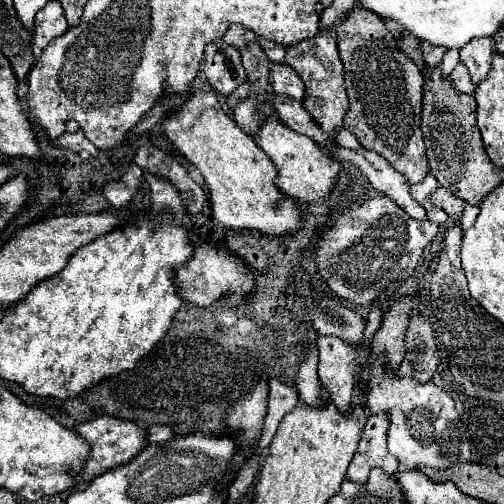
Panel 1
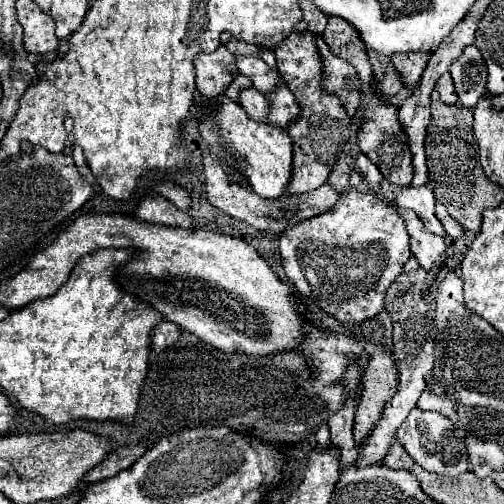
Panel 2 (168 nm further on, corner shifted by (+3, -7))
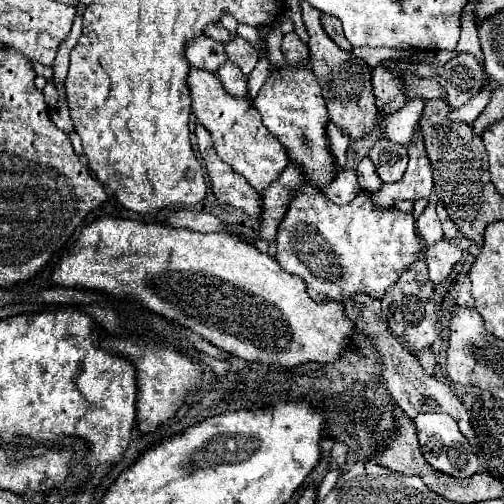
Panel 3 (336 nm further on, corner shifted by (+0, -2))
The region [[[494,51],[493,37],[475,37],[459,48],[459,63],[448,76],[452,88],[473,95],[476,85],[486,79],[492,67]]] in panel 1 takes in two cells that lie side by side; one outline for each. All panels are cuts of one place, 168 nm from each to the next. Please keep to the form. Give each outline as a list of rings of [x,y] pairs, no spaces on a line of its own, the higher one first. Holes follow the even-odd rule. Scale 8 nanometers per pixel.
[[[475,37],[463,48],[459,48],[459,63],[468,69],[472,84],[480,84],[486,79],[492,67],[494,51],[493,37]]]
[[[458,63],[455,66],[451,74],[448,76],[449,83],[452,83],[452,88],[462,94],[474,94],[476,90],[476,85],[472,84],[471,79],[469,79],[468,69],[462,63]]]

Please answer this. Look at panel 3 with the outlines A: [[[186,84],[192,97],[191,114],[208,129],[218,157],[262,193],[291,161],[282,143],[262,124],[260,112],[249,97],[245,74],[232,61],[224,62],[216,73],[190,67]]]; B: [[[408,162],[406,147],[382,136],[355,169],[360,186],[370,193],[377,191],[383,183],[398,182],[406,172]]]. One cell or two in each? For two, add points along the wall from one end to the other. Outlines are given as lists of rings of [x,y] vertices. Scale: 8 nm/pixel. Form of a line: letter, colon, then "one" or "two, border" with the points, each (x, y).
A: two, border (215, 73), (221, 85), (229, 93), (250, 101)
B: two, border (369, 156), (374, 172), (382, 183)

